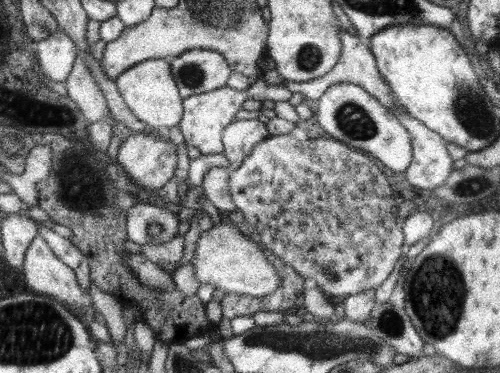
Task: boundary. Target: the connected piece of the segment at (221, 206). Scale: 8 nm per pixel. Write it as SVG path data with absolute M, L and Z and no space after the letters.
M214 166L212 170L208 170L208 173L204 174L204 180L200 186L205 198L210 200L216 208L227 213L237 210L232 202L232 196L230 196L229 173L227 168Z

